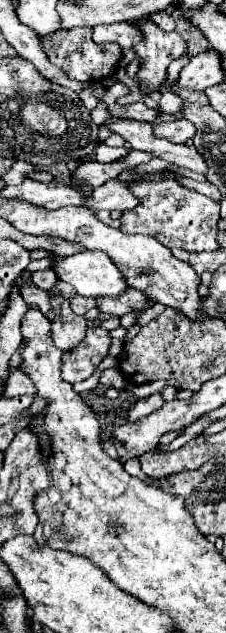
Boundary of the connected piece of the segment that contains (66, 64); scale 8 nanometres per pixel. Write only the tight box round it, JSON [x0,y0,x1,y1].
[45,28,121,82]

